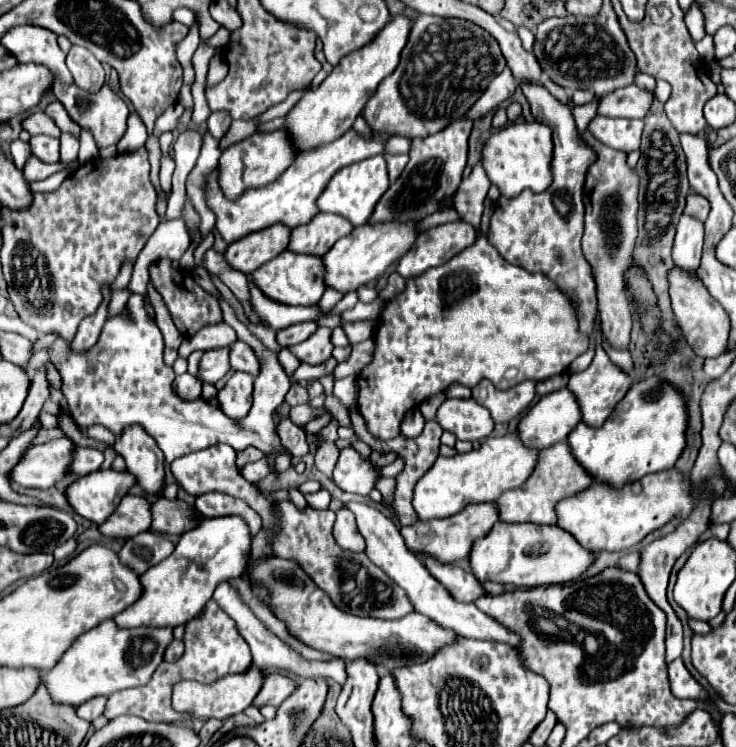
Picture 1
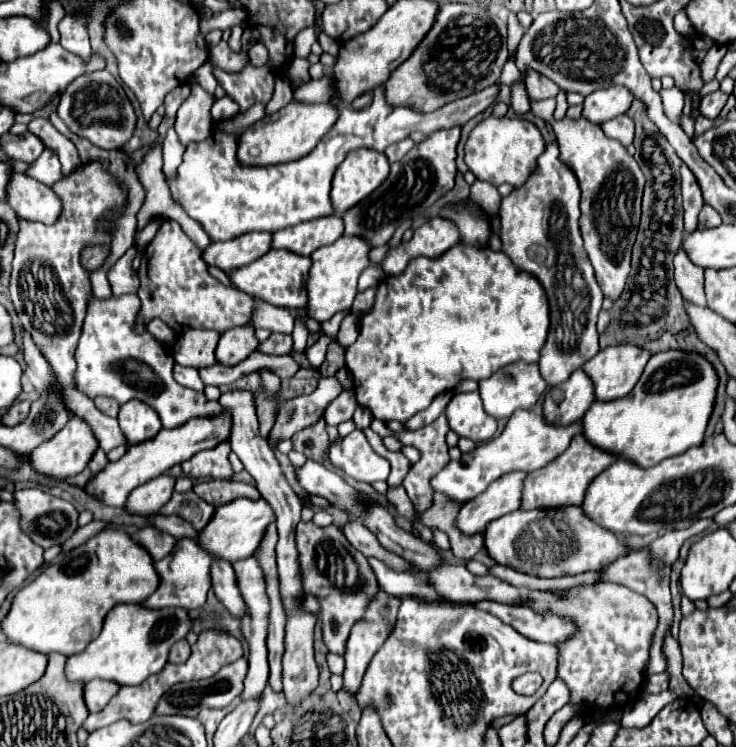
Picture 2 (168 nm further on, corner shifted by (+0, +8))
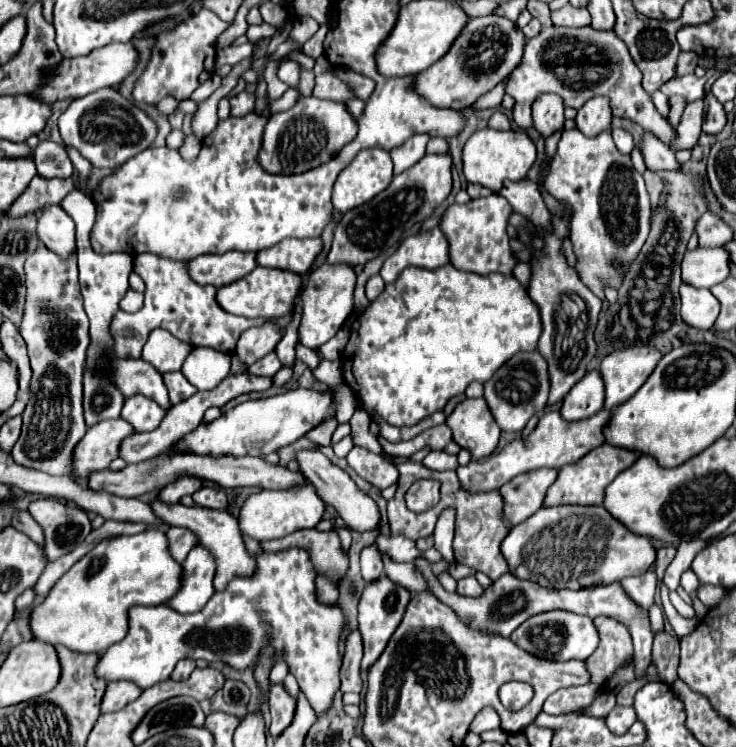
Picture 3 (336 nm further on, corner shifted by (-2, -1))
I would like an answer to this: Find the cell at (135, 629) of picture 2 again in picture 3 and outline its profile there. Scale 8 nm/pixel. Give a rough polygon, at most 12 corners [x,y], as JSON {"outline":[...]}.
{"outline":[[302,548],[258,554],[194,614],[130,610],[96,674],[150,688],[184,658],[252,670],[274,648],[316,716],[346,616]]}

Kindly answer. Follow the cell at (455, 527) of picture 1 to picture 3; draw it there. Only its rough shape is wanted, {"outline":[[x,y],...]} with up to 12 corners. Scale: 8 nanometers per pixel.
{"outline":[[558,470],[518,474],[500,488],[512,526],[542,508]]}

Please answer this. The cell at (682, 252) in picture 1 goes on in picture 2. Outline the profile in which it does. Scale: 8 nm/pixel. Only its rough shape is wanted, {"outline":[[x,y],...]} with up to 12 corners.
{"outline":[[680,245],[674,279],[682,297],[706,305],[704,269]]}

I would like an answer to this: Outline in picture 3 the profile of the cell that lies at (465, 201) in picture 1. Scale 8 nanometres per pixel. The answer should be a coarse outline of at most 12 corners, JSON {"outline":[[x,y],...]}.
{"outline":[[408,268],[354,322],[342,374],[412,426],[516,350],[514,276]]}

